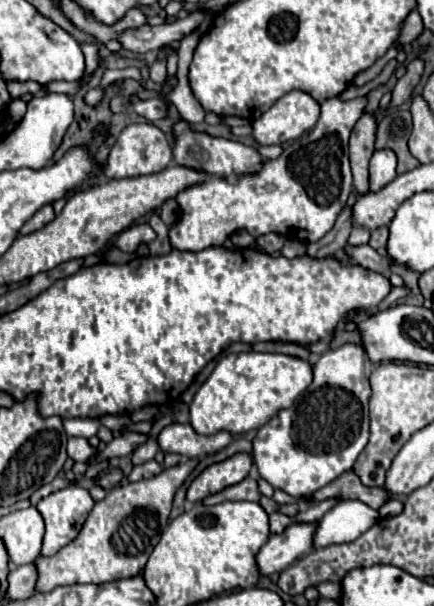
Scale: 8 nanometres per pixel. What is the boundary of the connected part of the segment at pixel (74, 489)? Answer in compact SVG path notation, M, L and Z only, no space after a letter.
M68 486L42 498L36 504L46 524L42 554L52 556L62 546L72 542L80 532L92 506L94 506L94 500L90 498L88 490L80 486Z

